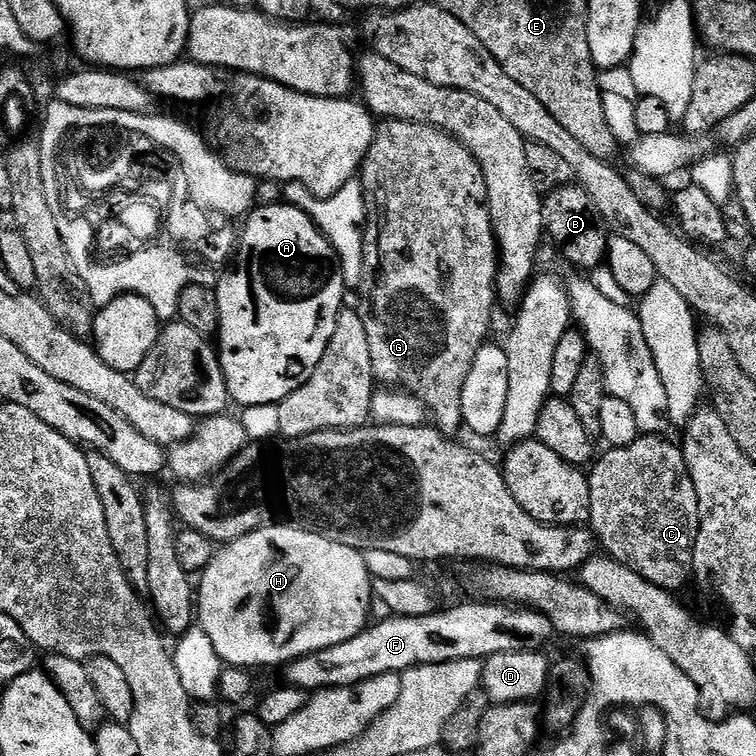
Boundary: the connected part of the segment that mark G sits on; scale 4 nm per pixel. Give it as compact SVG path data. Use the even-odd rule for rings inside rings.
M384 120L384 121L383 121L383 123L381 123L381 124L380 124L380 125L379 125L379 128L378 128L378 131L377 131L377 133L376 133L376 137L375 137L375 138L374 138L374 142L373 142L373 143L372 143L372 145L371 145L371 146L370 146L370 150L369 150L369 151L368 151L368 153L367 153L367 154L366 154L366 158L365 158L365 159L364 159L364 166L363 166L363 168L361 168L361 169L360 169L360 171L359 171L359 173L358 173L358 179L359 179L359 182L360 182L360 185L361 185L361 186L362 186L362 187L364 187L364 211L365 211L365 213L366 213L366 227L365 227L365 229L364 229L364 284L365 284L365 285L366 285L366 289L367 289L367 288L368 288L368 309L366 309L366 310L365 310L365 309L363 309L363 312L362 312L362 315L363 315L363 318L364 318L364 325L365 325L365 326L366 326L366 342L370 342L370 362L371 362L371 363L372 363L372 375L373 375L373 377L375 377L375 379L376 379L376 380L377 380L377 381L379 381L379 383L380 383L380 380L381 380L381 382L382 382L382 383L380 383L380 384L381 384L381 385L384 385L384 386L387 386L387 387L388 387L388 388L389 388L389 389L399 389L399 390L403 390L403 391L406 391L406 392L408 392L408 393L412 393L412 394L413 394L413 395L415 395L415 396L416 396L416 397L418 397L418 399L420 399L420 400L421 400L421 402L423 402L423 404L424 404L424 405L425 405L425 407L426 407L426 408L427 408L427 411L428 411L428 412L429 412L429 413L430 413L430 416L431 416L431 419L432 419L432 420L433 420L433 418L434 418L434 419L436 419L436 420L433 420L433 421L434 421L434 424L435 424L435 427L437 427L437 428L439 428L439 429L440 429L440 431L441 431L441 432L443 432L443 433L444 433L444 435L445 435L445 436L447 436L447 437L449 437L449 438L452 438L452 437L455 437L455 436L456 436L456 435L457 435L457 434L456 434L456 433L455 433L455 432L456 432L456 431L458 431L458 430L459 430L459 431L461 431L461 429L463 429L463 428L464 428L464 418L463 418L463 412L462 412L462 386L466 386L466 374L470 374L470 366L474 366L474 358L475 358L475 357L476 357L476 355L477 355L477 354L478 354L478 350L479 350L479 349L480 349L480 348L481 348L481 346L483 346L483 345L484 345L484 343L485 343L485 342L486 342L486 341L487 341L487 340L488 340L488 339L489 339L489 336L488 336L488 331L490 331L490 330L491 330L491 328L492 328L492 311L494 311L494 310L495 310L495 308L498 308L498 297L497 297L497 294L496 294L496 269L497 269L497 267L498 267L498 249L497 249L497 247L496 247L496 235L495 235L495 234L494 234L494 230L493 230L493 229L492 229L492 219L491 219L491 218L490 218L490 210L489 210L489 209L488 209L488 195L487 195L487 194L486 194L486 182L485 182L485 181L484 181L484 179L483 179L483 178L482 178L482 170L481 170L481 169L480 169L480 164L479 164L479 162L478 162L478 161L477 161L477 160L476 160L476 159L475 159L475 158L474 158L474 154L470 154L470 150L466 150L466 146L462 146L462 142L458 142L458 141L457 141L457 140L456 140L456 139L454 139L454 137L452 137L452 136L451 136L451 135L450 135L450 133L449 133L449 132L444 132L444 131L443 131L443 130L442 130L442 129L441 129L441 128L435 128L435 127L434 127L434 126L430 126L430 125L429 125L429 124L415 124L415 123L414 123L414 122L406 122L406 121L405 121L405 120Z

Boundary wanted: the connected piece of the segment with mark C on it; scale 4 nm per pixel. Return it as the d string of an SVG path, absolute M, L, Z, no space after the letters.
M641 434L630 446L621 448L608 448L604 453L591 465L587 473L588 485L590 486L590 527L598 541L599 547L603 549L612 559L617 560L620 564L625 564L627 568L632 568L639 572L642 578L646 578L654 586L677 590L689 579L693 579L694 573L692 563L694 562L694 546L698 538L700 529L700 511L698 510L698 490L694 490L694 478L690 478L690 470L686 466L683 447L679 443L671 444L668 438L664 436L646 436Z

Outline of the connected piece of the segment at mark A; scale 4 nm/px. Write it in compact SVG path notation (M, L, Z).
M281 202L257 207L248 213L243 224L236 265L232 272L225 276L223 273L215 285L220 314L220 365L231 403L240 404L241 409L279 404L306 383L314 374L314 366L322 362L322 354L326 354L326 346L334 338L338 314L346 307L344 271L338 254L306 213Z

